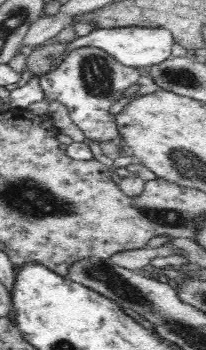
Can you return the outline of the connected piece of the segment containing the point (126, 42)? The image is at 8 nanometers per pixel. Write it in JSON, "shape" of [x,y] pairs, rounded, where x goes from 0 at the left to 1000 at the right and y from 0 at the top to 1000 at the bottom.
{"shape":[[[544,77],[461,80],[413,103],[383,103],[335,129],[335,149],[379,137],[461,134],[549,160],[578,180],[641,194],[762,186],[835,160],[845,129],[835,94],[796,77]]]}

